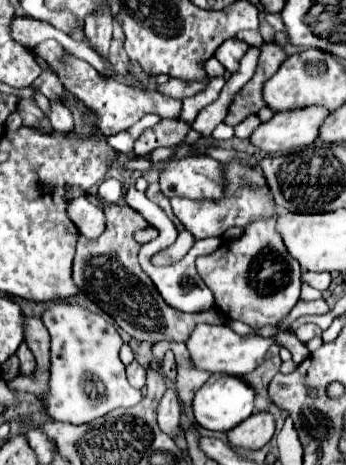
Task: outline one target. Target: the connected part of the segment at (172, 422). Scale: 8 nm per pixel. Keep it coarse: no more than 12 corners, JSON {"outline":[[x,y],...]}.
{"outline":[[167,389],[159,403],[161,431],[177,439],[181,407],[175,389]]}

